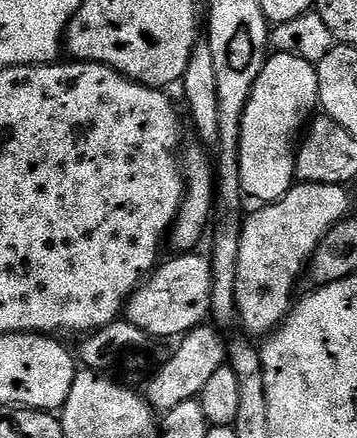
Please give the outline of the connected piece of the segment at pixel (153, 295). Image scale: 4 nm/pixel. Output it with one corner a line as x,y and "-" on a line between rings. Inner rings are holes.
177,253
174,259
169,259
160,264
142,282
129,297
129,302
125,304
123,312
124,318
131,325
135,325
135,329
142,331
146,337
153,335
157,339
173,339
184,337
190,331
196,331
210,318
211,312
211,285
213,284
213,261
208,254
197,255
198,253

